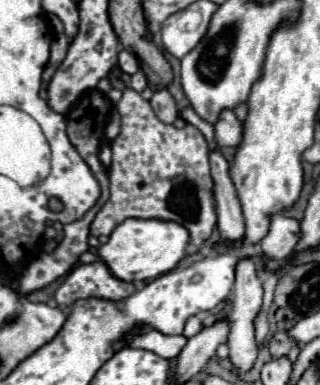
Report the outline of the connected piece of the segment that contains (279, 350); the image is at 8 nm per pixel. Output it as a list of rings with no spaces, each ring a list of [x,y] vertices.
[[[280,331],[280,333],[276,333],[276,335],[270,339],[268,349],[270,349],[270,355],[276,359],[276,357],[286,355],[292,345],[294,345],[294,343],[290,343],[290,337],[288,337],[284,331]]]

